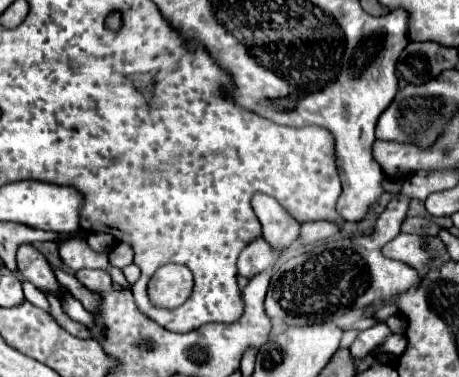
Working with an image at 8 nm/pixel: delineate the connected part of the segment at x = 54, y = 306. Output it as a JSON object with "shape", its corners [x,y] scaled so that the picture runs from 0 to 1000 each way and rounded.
{"shape":[[[102,775],[100,788],[111,814],[109,833],[129,865],[139,870],[153,886],[179,899],[200,897],[194,875],[185,865],[157,849],[137,828],[129,793],[118,780],[113,780],[113,775]]]}

